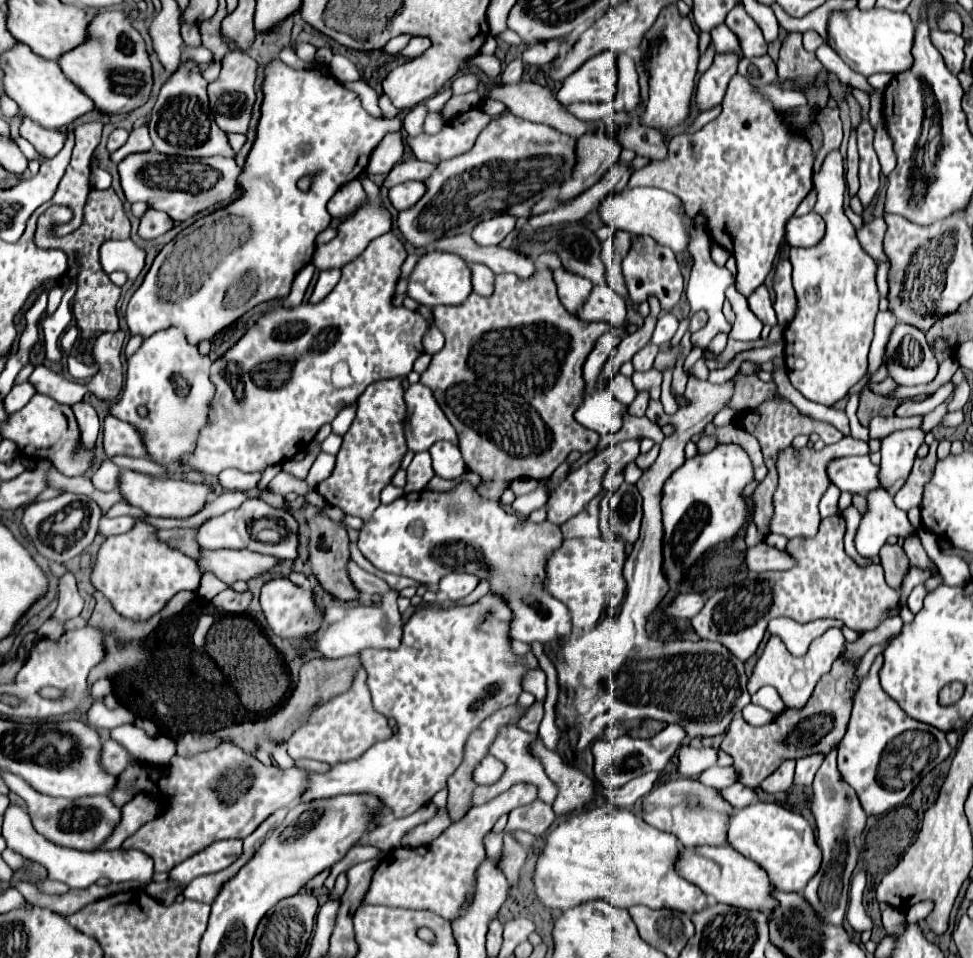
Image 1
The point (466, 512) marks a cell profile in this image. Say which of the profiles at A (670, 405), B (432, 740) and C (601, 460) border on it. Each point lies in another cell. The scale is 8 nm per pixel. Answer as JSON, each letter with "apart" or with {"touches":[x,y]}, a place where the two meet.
{"A":"apart","B":{"touches":[511,620]},"C":{"touches":[553,522]}}

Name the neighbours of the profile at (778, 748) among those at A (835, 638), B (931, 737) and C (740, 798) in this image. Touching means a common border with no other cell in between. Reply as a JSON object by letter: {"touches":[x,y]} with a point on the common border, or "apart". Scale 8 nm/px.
{"A":{"touches":[814,688]},"B":{"touches":[849,714]},"C":{"touches":[746,784]}}

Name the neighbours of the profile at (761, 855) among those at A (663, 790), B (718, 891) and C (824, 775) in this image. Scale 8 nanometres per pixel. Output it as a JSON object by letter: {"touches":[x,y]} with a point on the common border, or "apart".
{"A":{"touches":[727,827]},"B":{"touches":[756,864]},"C":{"touches":[820,865]}}

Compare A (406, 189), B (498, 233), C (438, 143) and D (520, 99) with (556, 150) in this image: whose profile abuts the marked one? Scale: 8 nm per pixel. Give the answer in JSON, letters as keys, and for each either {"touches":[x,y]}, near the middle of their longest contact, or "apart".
{"A":{"touches":[417,200]},"B":{"touches":[490,219]},"C":{"touches":[470,149]},"D":{"touches":[541,122]}}

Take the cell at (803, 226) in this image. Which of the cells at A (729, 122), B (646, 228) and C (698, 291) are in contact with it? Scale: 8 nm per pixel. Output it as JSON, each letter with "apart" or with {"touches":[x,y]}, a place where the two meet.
{"A":{"touches":[784,228]},"B":"apart","C":"apart"}

